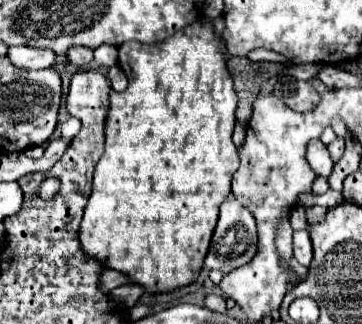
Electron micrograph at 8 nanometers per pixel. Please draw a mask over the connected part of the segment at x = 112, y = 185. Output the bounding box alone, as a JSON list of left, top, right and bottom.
[80,18,238,294]

